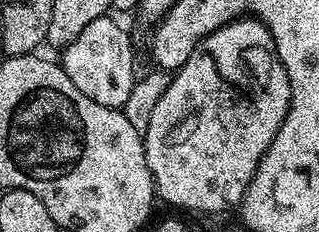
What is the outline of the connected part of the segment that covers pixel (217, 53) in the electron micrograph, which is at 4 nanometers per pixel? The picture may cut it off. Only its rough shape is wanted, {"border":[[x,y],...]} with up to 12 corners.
{"border":[[254,18],[210,29],[150,105],[158,199],[223,212],[289,110]]}

